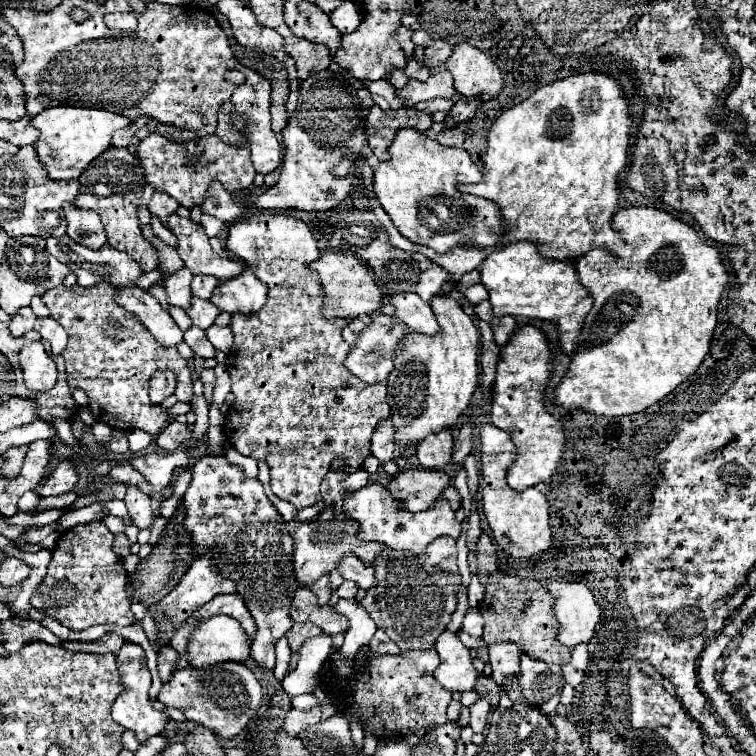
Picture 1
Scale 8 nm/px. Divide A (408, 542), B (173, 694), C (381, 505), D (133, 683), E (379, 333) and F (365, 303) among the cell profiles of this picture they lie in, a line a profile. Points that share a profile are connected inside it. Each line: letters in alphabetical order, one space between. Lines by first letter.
A C
B
D
E
F

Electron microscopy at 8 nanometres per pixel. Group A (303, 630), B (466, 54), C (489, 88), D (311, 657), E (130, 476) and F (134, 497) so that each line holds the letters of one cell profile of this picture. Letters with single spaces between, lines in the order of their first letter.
A
B C
D
E
F

